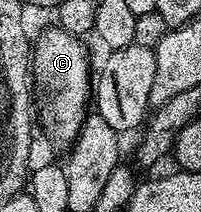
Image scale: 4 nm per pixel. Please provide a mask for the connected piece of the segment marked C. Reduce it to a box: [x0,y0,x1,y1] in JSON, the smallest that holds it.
[33,25,93,145]

